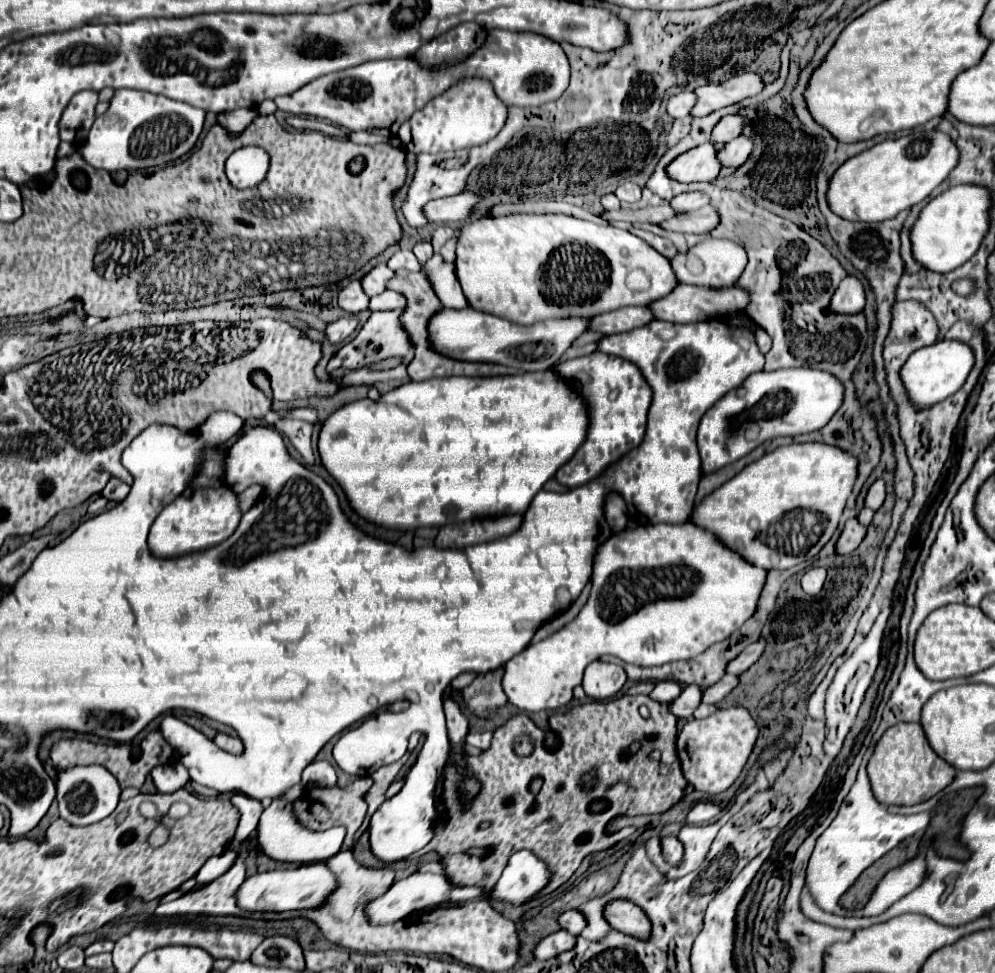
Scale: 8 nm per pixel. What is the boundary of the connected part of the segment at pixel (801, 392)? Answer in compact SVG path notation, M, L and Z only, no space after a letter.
M800 366L748 376L744 386L712 406L698 426L702 474L712 474L740 460L770 438L796 436L824 428L840 410L842 402L844 384L826 370Z

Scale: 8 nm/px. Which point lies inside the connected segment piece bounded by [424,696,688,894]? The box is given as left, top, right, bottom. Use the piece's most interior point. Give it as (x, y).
(591, 760)

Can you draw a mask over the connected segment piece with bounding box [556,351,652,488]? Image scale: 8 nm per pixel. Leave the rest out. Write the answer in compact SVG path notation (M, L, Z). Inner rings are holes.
M596 351L590 356L574 358L556 366L572 386L578 386L582 394L588 394L588 406L592 410L592 428L588 428L588 438L580 450L556 472L556 480L568 488L582 486L592 478L600 476L614 460L618 460L628 450L636 448L646 430L646 412L652 400L652 390L648 390L646 380L640 370L624 358L612 358L604 352ZM618 390L618 396L610 400L610 392Z

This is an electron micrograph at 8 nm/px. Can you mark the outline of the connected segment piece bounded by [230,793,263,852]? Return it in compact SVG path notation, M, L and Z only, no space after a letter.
M234 794L231 798L232 804L238 808L240 812L240 820L235 832L234 842L230 846L232 852L238 852L240 841L247 838L256 830L260 816L263 812L262 804L259 800L248 798L242 794Z

